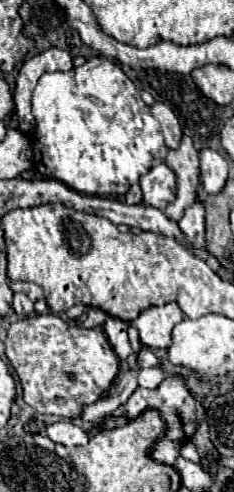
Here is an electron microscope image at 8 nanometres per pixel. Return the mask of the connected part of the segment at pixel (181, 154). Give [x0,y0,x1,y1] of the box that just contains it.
[163,136,199,220]

